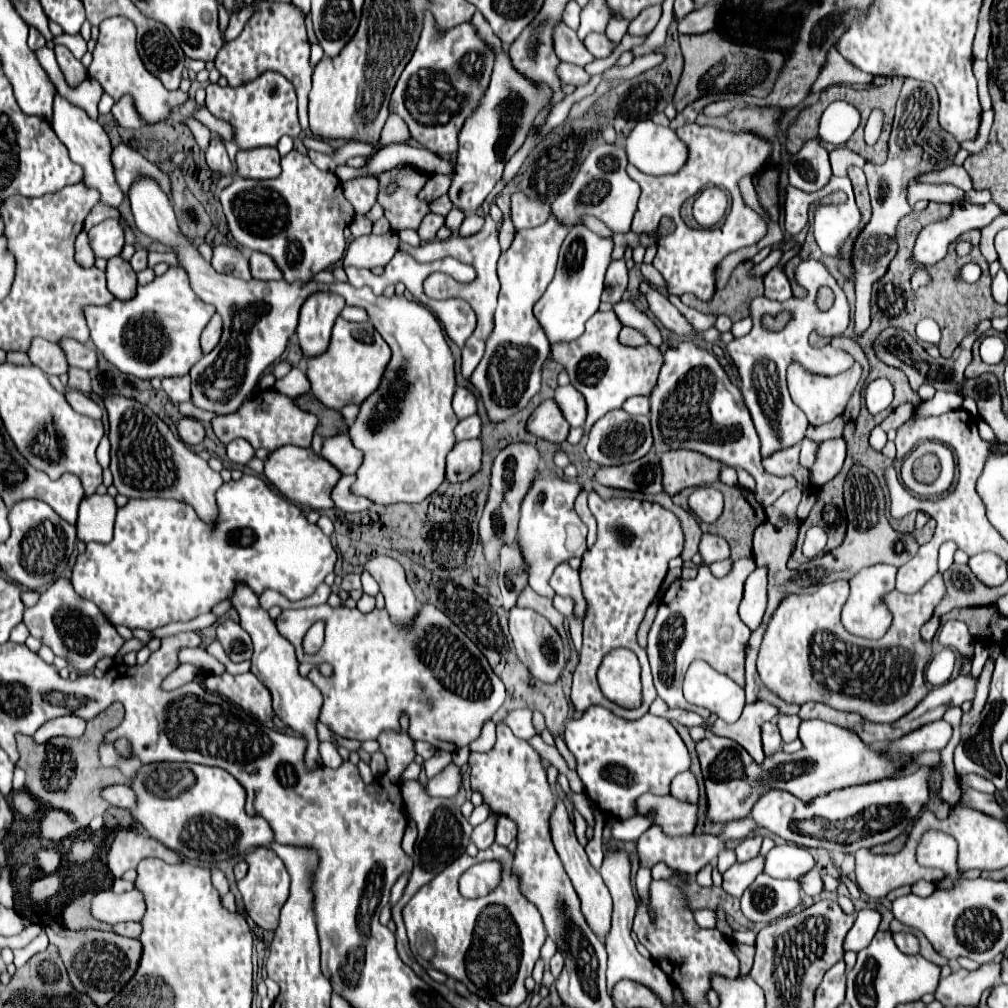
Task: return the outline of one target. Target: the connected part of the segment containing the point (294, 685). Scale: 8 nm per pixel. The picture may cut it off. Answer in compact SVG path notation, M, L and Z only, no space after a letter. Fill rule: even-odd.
M240 587L240 591L234 591L234 609L240 613L240 625L244 631L250 633L254 641L254 655L252 655L252 673L270 689L272 703L276 715L296 729L300 735L308 739L308 751L306 751L306 765L308 767L320 767L320 755L318 755L318 737L316 737L316 721L322 707L322 695L320 691L298 673L298 661L294 655L294 647L282 635L278 635L274 621L268 617L266 611L258 605L258 595L254 595L248 587Z

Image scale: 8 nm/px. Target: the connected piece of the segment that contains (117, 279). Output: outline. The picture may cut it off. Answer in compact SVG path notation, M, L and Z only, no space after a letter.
M120 255L108 259L106 265L106 279L108 289L118 299L132 299L136 291L136 271L130 267L128 261L124 261Z

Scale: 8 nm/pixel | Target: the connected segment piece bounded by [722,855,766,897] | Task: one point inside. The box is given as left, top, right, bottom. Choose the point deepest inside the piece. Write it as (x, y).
(738, 877)

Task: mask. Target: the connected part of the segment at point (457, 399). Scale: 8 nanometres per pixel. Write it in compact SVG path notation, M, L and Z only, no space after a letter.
M458 387L456 393L454 393L452 407L454 407L456 415L460 419L464 419L464 417L470 417L470 415L474 415L478 411L478 401L476 401L474 393L468 387Z

